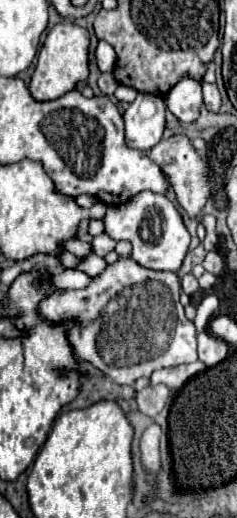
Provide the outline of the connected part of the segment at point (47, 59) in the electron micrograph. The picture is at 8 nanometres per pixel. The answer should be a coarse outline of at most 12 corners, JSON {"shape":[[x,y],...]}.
{"shape":[[57,23],[29,81],[53,101],[89,77],[89,31]]}

